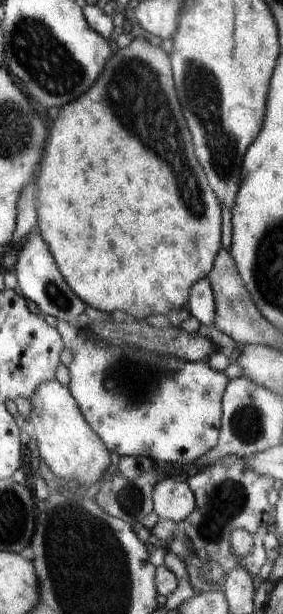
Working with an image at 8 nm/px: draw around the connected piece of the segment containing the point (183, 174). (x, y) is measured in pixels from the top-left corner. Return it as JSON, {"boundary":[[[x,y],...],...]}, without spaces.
{"boundary":[[[133,38],[130,45],[123,49],[116,49],[113,57],[107,61],[103,75],[99,81],[77,101],[61,107],[57,121],[53,121],[49,131],[49,141],[45,155],[39,165],[37,189],[39,189],[38,206],[36,209],[40,236],[49,247],[51,255],[56,261],[61,275],[73,293],[84,301],[89,307],[106,311],[111,314],[117,309],[129,313],[130,319],[159,320],[163,319],[173,310],[186,307],[190,296],[191,286],[201,278],[210,275],[214,261],[221,245],[221,206],[215,192],[209,185],[203,167],[199,165],[197,156],[191,145],[191,133],[181,113],[181,105],[175,95],[173,77],[171,77],[171,63],[169,57],[159,46],[150,44],[145,38]]]}

